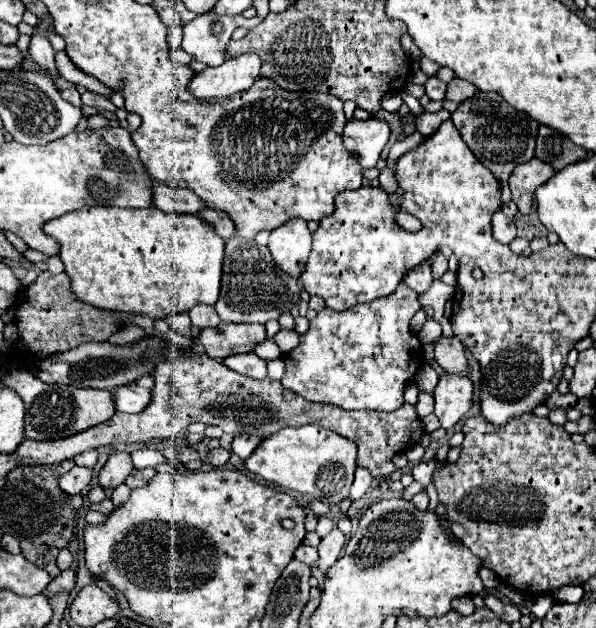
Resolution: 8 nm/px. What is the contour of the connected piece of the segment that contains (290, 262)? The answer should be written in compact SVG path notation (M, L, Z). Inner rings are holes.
M294 218L282 224L280 228L272 230L268 248L282 272L286 272L288 276L300 278L300 274L306 268L310 244L312 244L312 234L306 222Z

